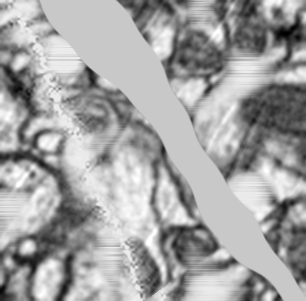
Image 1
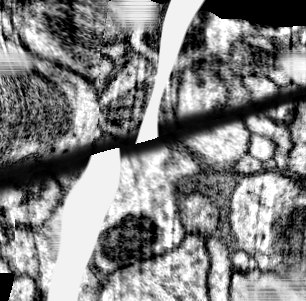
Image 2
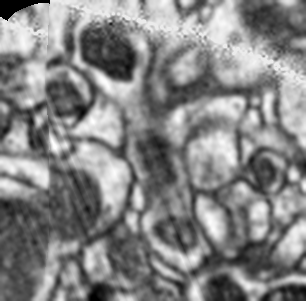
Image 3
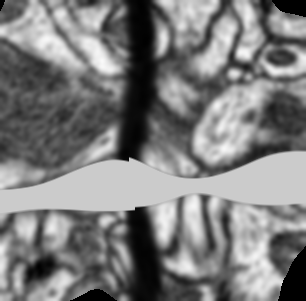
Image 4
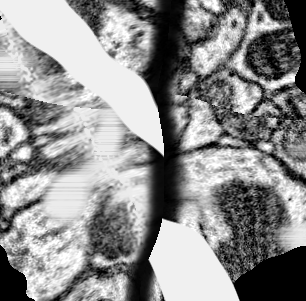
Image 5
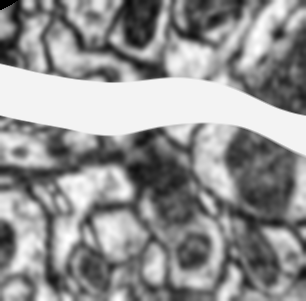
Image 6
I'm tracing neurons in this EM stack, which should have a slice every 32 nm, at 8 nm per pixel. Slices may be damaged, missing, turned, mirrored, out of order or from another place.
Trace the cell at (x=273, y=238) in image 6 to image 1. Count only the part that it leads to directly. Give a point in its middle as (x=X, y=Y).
(x=258, y=48)

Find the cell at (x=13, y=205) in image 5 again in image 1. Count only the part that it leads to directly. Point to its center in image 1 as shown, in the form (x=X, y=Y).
(x=48, y=276)

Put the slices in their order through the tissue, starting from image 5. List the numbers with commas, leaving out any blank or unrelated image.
5, 1, 2, 4, 3, 6

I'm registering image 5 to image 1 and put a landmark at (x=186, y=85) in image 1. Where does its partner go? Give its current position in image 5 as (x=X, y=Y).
(x=204, y=123)

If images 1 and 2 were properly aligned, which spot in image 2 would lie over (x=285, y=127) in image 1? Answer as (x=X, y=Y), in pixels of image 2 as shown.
(x=24, y=122)

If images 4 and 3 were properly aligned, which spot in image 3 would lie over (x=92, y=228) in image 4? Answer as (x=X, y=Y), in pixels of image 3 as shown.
(x=126, y=240)

